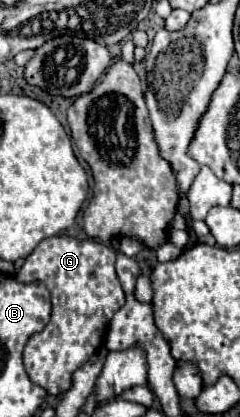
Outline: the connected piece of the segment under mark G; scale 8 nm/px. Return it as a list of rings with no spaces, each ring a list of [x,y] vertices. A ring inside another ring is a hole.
[[[68,235],[44,239],[16,273],[20,283],[40,281],[52,295],[52,317],[44,331],[24,347],[28,377],[50,395],[60,395],[72,385],[72,373],[106,341],[112,315],[124,305],[126,295],[116,275],[116,251],[94,239],[79,241]],[[100,259],[100,263],[98,263]]]

